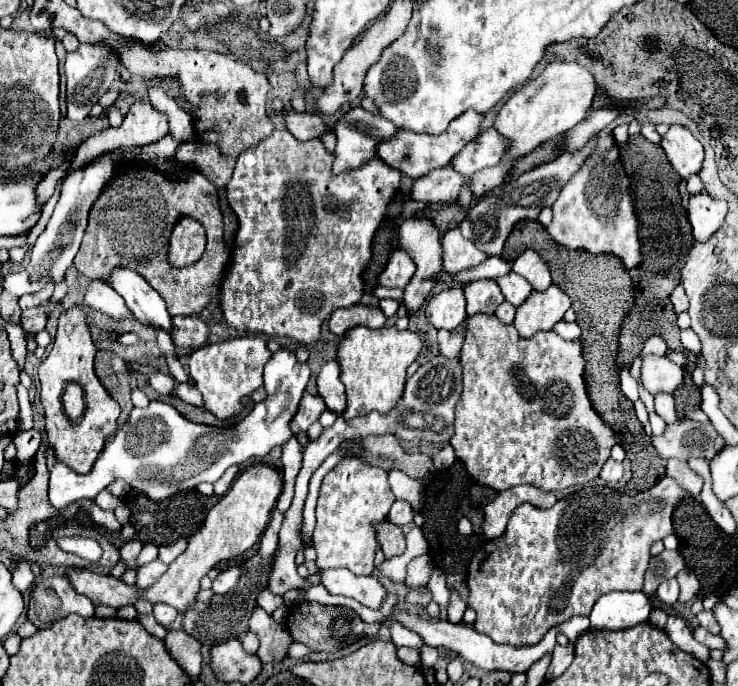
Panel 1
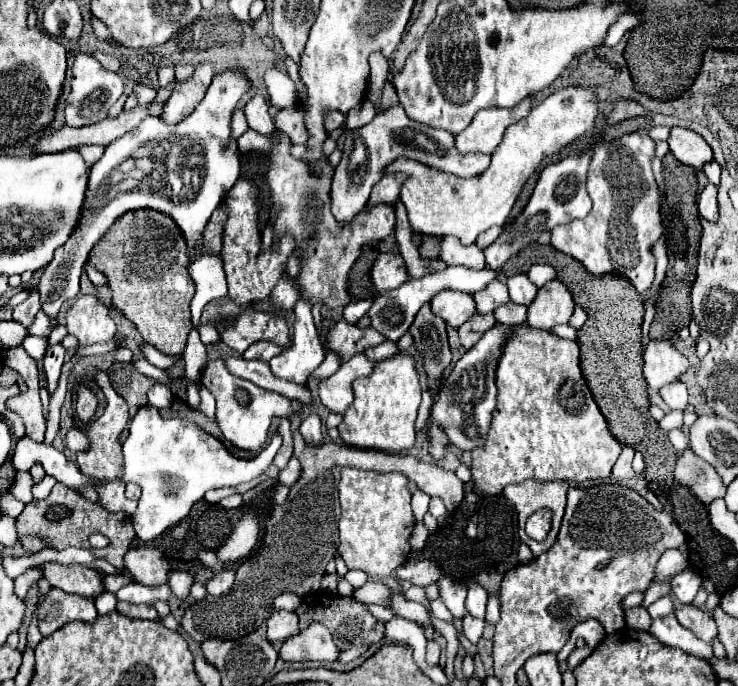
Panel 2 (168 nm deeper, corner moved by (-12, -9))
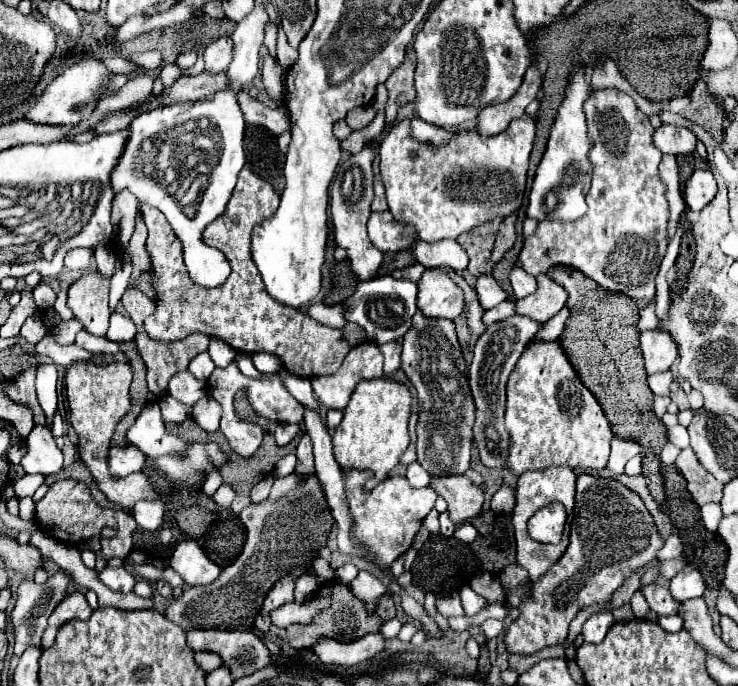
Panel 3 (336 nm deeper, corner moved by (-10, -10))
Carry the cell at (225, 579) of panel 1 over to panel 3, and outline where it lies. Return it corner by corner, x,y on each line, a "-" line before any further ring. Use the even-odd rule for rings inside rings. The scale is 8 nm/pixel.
182,541
172,553
170,567
184,579
186,585
202,587
214,583
222,569
212,563
194,541

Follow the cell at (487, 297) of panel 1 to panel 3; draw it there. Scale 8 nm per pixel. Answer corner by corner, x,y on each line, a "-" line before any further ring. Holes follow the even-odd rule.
480,275
474,289
476,289
478,301
480,301
480,305
484,309
492,309
492,307
496,307
498,303
502,303
508,297
506,291
494,281
492,275

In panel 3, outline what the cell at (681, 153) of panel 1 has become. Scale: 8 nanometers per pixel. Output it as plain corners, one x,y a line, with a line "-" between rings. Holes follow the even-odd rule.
662,125
660,129
654,131
654,145
662,153
670,153
670,155
690,155
690,153
696,151
698,139
686,127

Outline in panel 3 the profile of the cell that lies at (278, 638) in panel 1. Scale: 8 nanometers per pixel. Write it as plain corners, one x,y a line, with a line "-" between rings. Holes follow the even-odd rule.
366,635
352,643
338,643
334,639
318,639
312,647
314,655
326,667
354,667
384,649
382,635

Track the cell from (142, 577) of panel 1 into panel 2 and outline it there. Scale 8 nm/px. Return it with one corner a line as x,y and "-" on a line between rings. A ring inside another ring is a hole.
130,582
130,584
124,584
116,592
118,600
132,602
132,604
154,604
156,600
168,600
168,596
170,596
168,584
152,588
152,586
144,586
144,584
138,584
138,582

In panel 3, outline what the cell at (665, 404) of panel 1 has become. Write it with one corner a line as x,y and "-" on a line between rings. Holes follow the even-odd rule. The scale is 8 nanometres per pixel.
664,371
664,373
656,373
648,377
648,385
652,389
654,395
662,395
668,397
670,395
670,385
672,385
672,371

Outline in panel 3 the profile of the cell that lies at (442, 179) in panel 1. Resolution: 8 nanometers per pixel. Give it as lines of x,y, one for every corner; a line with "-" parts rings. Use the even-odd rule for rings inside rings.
522,115
514,119
510,127
496,137
478,137
472,129
458,129
458,137
448,147
430,147
410,139
410,125
396,125
390,135
380,145
380,181
386,189
386,199
392,215
406,225
416,229
416,237
428,243
438,239
458,239
458,235
490,223
498,217
514,213
522,205
522,195
526,187
528,155
534,145
536,117

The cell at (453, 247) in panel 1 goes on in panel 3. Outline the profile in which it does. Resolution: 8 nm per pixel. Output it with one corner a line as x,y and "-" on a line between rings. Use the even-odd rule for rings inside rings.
442,239
438,243
422,243
418,241
414,247
416,261
424,267
440,267
448,265
454,271
466,271
468,267
468,255
466,249
458,241

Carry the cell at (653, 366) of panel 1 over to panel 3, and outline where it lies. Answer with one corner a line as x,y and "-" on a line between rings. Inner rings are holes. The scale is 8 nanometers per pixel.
656,329
656,331
642,331
640,333
640,349
646,361
646,373
662,373
668,371
678,357
678,345
670,337
670,333

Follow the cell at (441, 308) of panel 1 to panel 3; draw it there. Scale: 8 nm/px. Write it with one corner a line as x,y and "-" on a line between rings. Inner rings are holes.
426,269
418,281
418,309
426,317
454,321
464,311
462,289
440,269

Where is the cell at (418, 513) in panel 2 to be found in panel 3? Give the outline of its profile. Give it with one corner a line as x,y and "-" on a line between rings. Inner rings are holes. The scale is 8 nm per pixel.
412,463
412,465
408,465
406,479
410,481
412,487
426,487
426,485
430,483
430,475
428,475
428,471
426,471
420,463

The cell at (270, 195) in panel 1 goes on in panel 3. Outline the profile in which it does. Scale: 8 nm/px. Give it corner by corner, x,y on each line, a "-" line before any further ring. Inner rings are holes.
390,211
372,213
368,219
368,237
380,251
408,249
416,235
402,223
396,223

